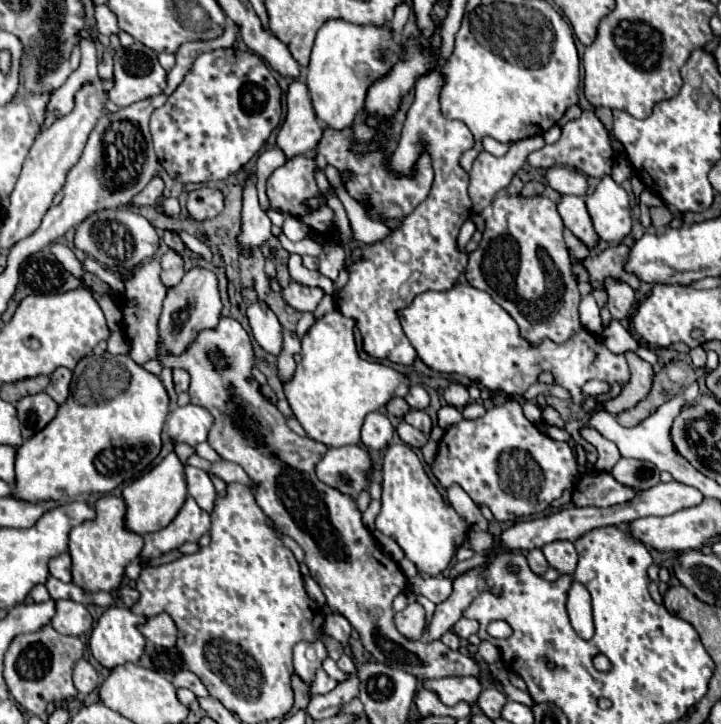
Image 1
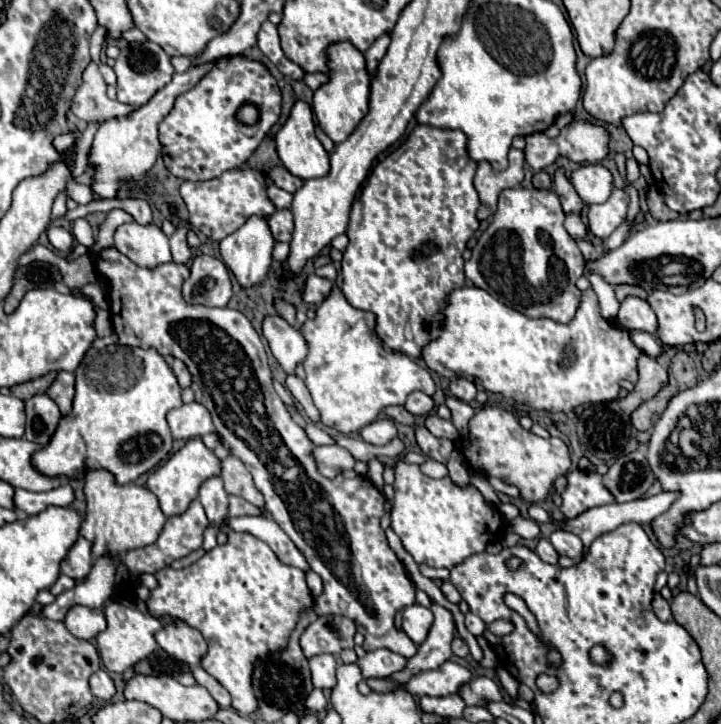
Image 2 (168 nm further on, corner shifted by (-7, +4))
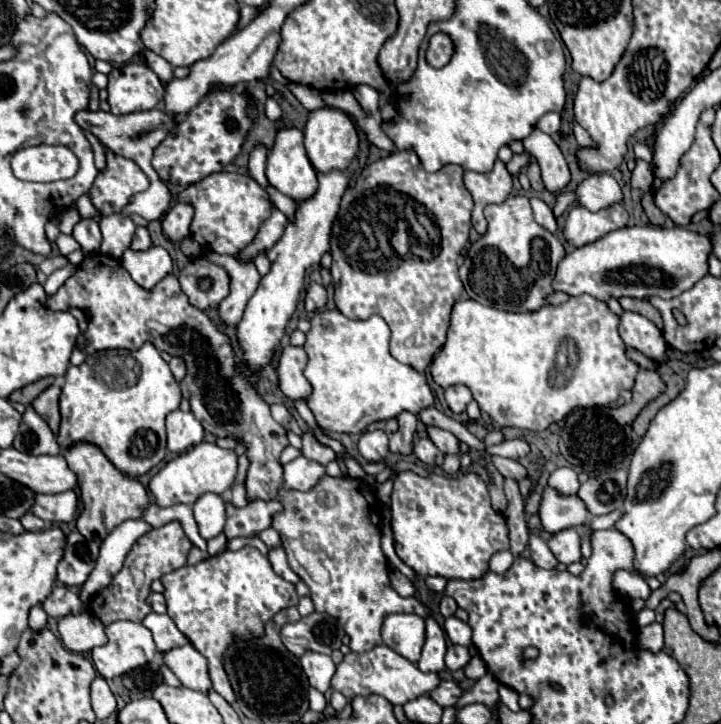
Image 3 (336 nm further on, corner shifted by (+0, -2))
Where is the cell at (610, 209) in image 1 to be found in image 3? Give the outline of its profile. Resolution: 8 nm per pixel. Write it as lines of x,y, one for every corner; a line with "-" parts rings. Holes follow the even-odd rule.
612,204
598,212
578,206
568,212
562,234
570,246
578,248
624,226
628,226
628,212
622,208
622,204

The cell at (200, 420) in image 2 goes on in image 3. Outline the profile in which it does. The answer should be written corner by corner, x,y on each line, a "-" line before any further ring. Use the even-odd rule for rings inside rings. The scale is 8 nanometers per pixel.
174,410
166,418
166,430
168,430
168,450
170,452
184,452
204,438
204,428
196,420
192,412

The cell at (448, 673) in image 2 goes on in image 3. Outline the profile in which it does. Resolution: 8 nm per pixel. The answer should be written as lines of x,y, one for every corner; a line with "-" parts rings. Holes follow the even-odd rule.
380,644
374,650
364,652
364,654
356,654
356,652
346,654
344,660
338,664
336,674
332,678
332,688
338,690
340,694
344,694
350,700
356,698
356,696
378,694
378,696
384,696
394,706
404,704
408,700
414,700
414,698
418,698
422,694
428,694
438,684
440,684
438,674
420,672
416,664
408,662
406,658
402,658
400,654
390,650
386,644

